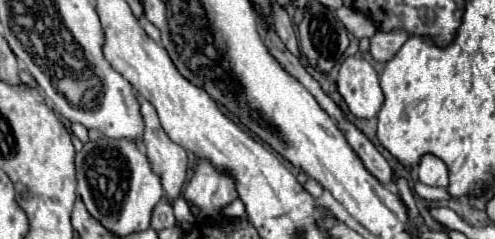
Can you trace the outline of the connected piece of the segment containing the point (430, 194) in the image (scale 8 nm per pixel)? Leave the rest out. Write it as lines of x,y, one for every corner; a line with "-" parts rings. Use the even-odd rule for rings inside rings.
417,181
417,183
413,185
413,191
415,191
417,195
421,195
423,199
427,199
427,201
441,201
441,199
449,201
449,199
453,199
447,189
443,189
443,187
429,187
429,185
423,185
421,181

